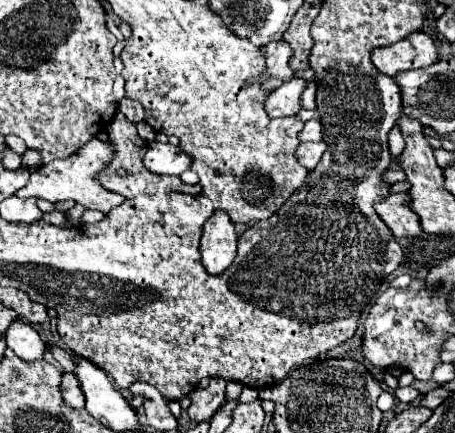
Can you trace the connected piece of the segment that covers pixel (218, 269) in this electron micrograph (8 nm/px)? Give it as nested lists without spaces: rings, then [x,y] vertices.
[[[215,209],[211,219],[203,225],[201,233],[201,257],[211,275],[223,273],[237,255],[237,231],[221,209]]]

